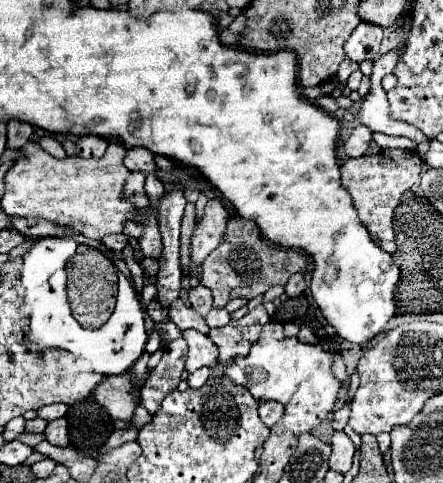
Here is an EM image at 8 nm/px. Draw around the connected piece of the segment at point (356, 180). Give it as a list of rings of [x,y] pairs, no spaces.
[[[385,149],[377,155],[363,155],[359,159],[347,159],[341,165],[341,179],[347,185],[351,197],[355,199],[355,207],[361,215],[363,225],[369,229],[383,251],[395,253],[395,231],[393,231],[393,213],[399,205],[401,195],[411,189],[423,173],[423,161],[415,151],[407,149]]]

